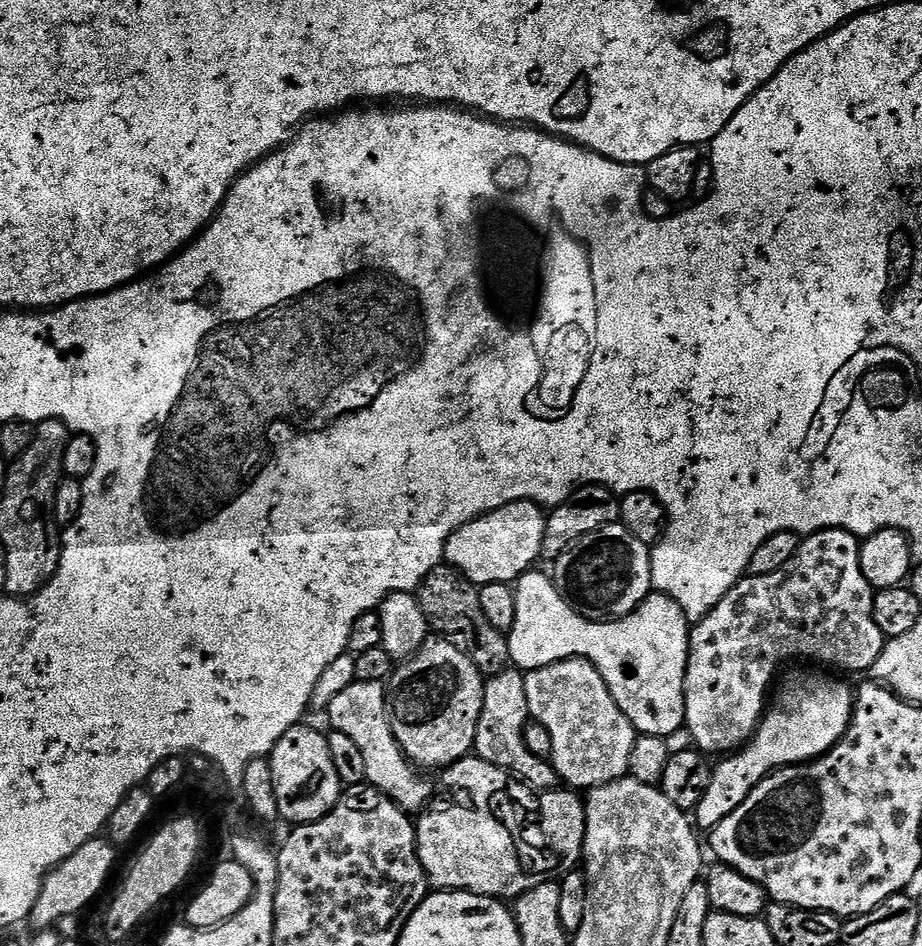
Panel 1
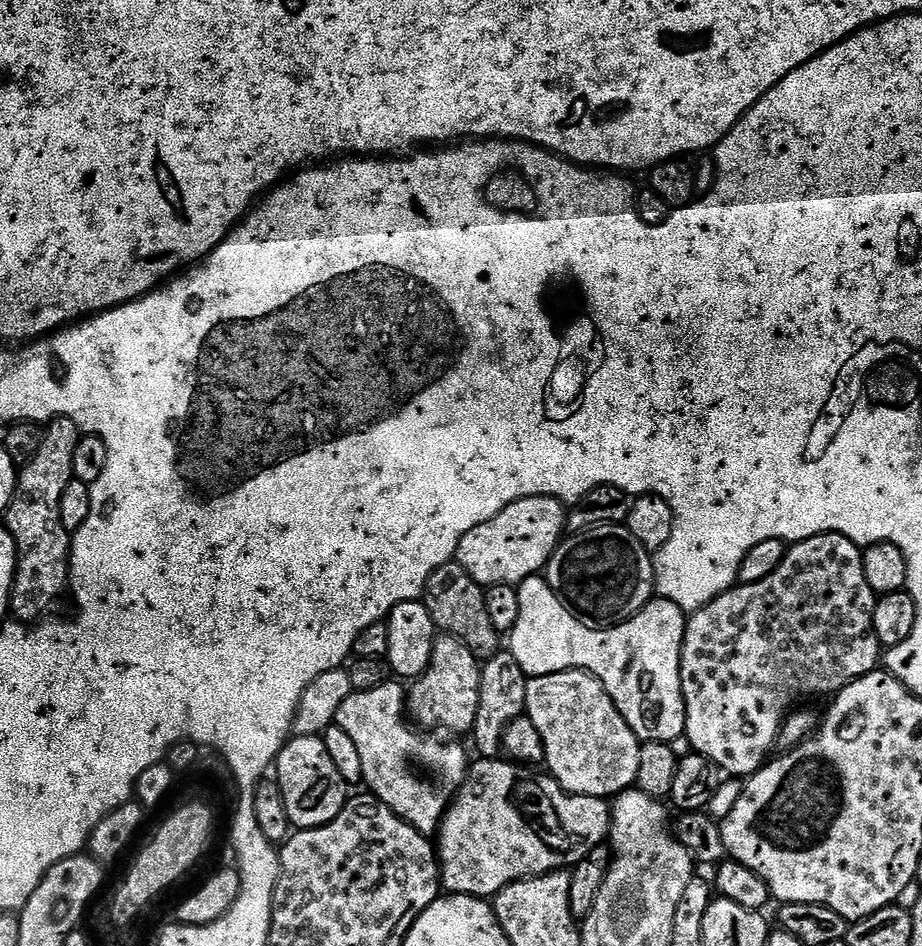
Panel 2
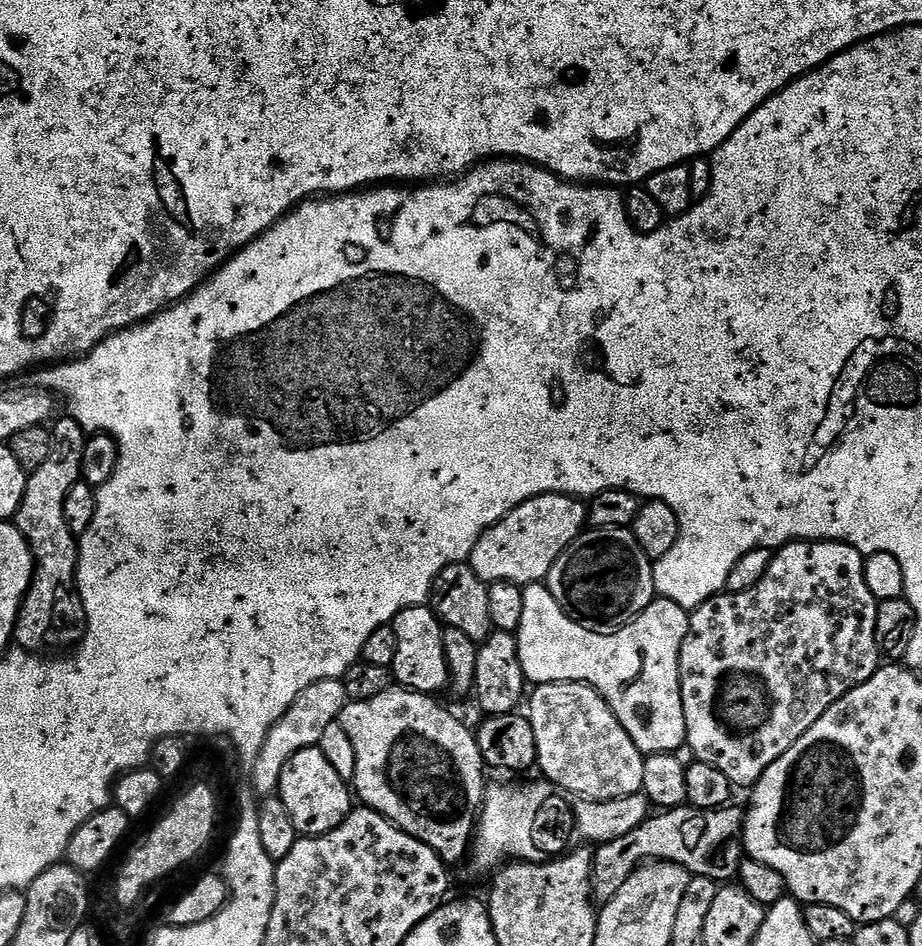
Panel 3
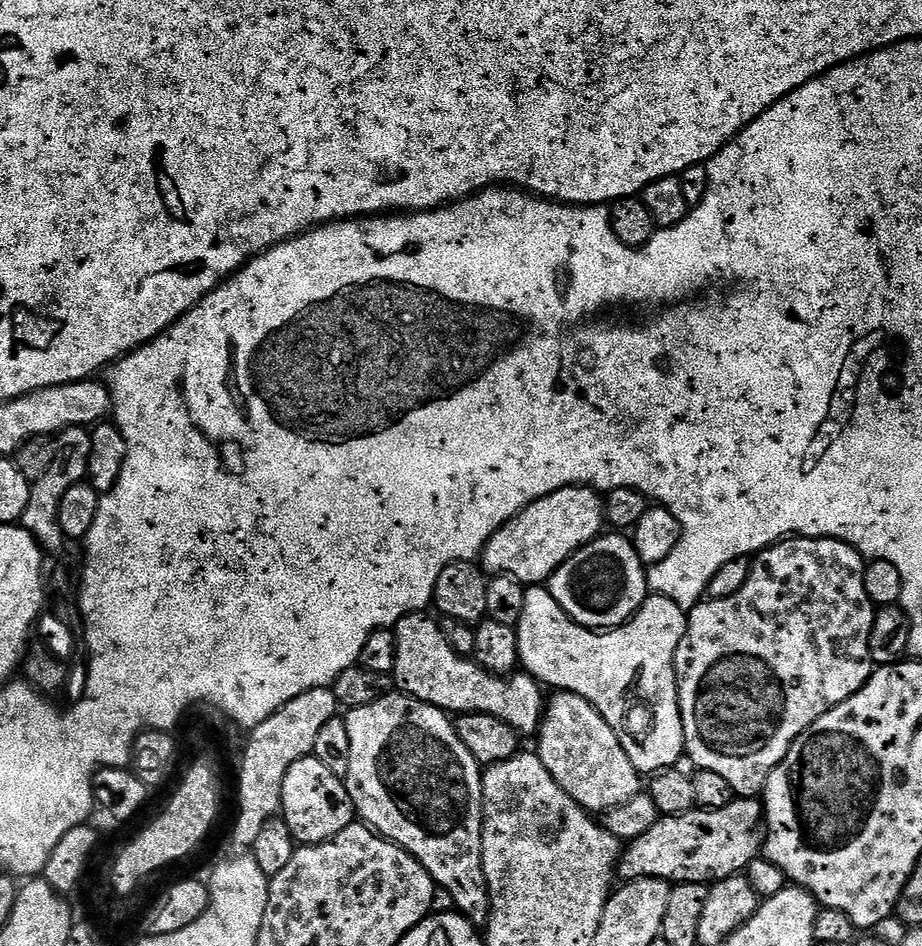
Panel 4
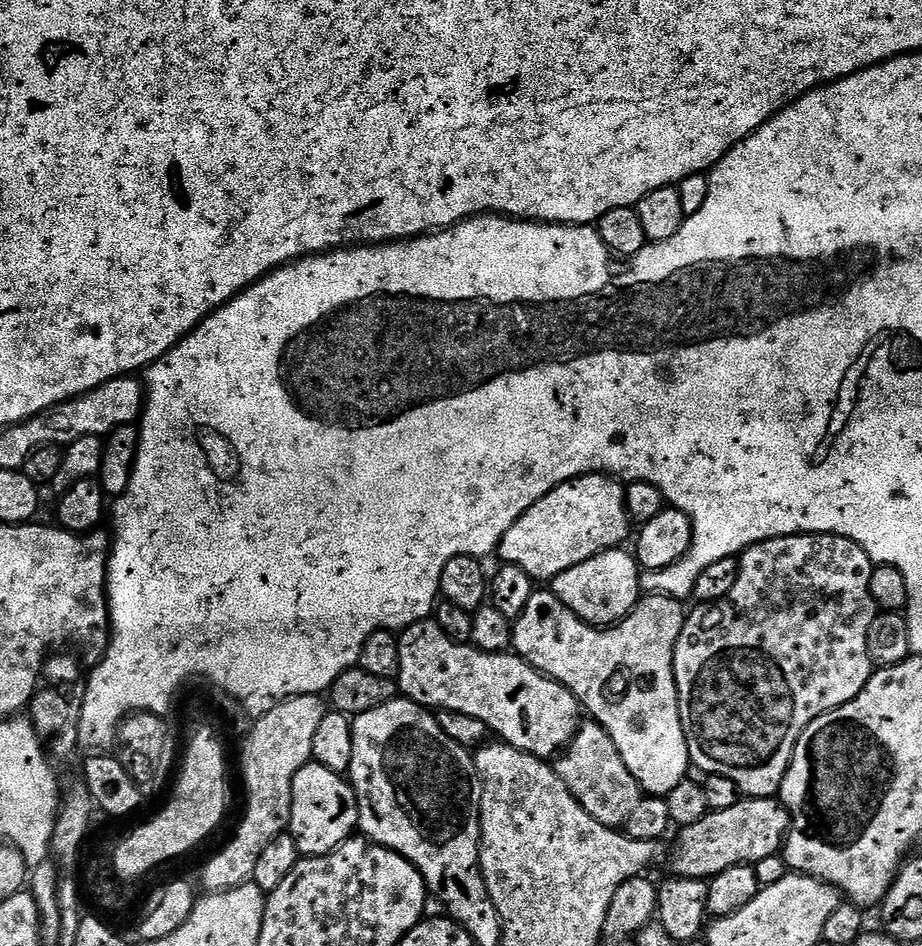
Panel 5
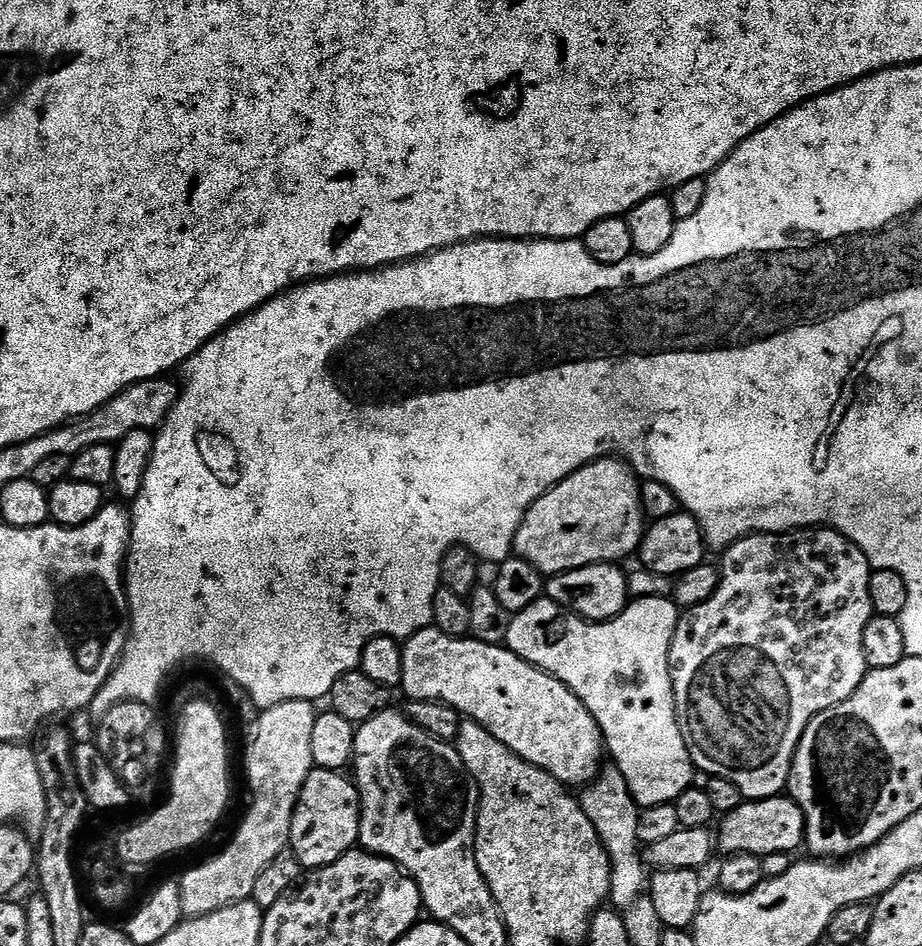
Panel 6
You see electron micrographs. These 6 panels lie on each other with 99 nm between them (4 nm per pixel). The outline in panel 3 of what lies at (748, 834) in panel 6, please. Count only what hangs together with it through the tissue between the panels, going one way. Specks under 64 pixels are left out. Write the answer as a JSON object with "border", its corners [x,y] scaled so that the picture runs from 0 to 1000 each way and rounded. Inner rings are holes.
{"border":[[[795,852],[784,854],[726,854],[704,862],[702,867],[675,886],[650,893],[642,901],[642,955],[653,958],[666,949],[670,937],[696,913],[719,911],[740,915],[751,926],[790,932],[799,925],[805,910],[808,859]]]}

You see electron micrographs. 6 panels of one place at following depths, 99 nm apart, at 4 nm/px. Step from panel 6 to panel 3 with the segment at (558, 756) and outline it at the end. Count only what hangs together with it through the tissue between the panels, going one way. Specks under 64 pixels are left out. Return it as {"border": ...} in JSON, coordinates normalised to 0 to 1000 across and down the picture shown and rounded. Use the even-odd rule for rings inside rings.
{"border":[[[467,642],[441,643],[430,650],[424,664],[432,670],[432,691],[427,691],[425,714],[428,722],[446,732],[477,734],[487,726],[486,701],[482,690],[482,664]]]}

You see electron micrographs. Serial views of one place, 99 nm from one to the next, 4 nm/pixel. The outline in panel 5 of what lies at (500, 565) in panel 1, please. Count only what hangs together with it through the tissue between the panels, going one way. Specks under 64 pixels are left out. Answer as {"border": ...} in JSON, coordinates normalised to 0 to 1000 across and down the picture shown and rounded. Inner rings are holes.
{"border":[[[650,499],[614,508],[579,531],[579,535],[549,560],[540,580],[541,591],[562,598],[562,603],[570,603],[579,615],[598,615],[605,607],[631,594],[674,578],[683,559],[677,517],[674,508]]]}

